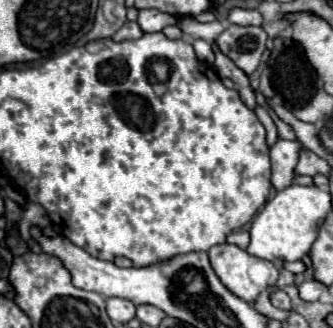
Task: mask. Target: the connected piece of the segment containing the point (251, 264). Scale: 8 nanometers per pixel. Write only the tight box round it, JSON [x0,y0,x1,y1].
[209,245,279,305]

